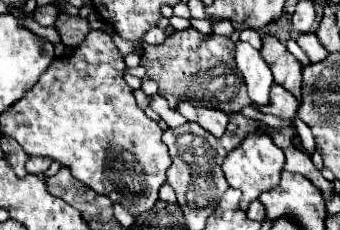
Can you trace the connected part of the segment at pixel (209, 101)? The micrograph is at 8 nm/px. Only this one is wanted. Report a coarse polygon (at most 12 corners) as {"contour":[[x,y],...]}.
{"contour":[[227,36],[145,46],[159,96],[233,114],[251,106]]}

